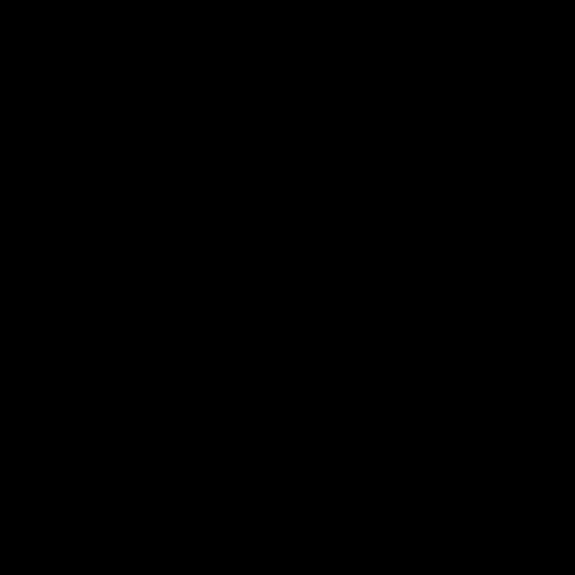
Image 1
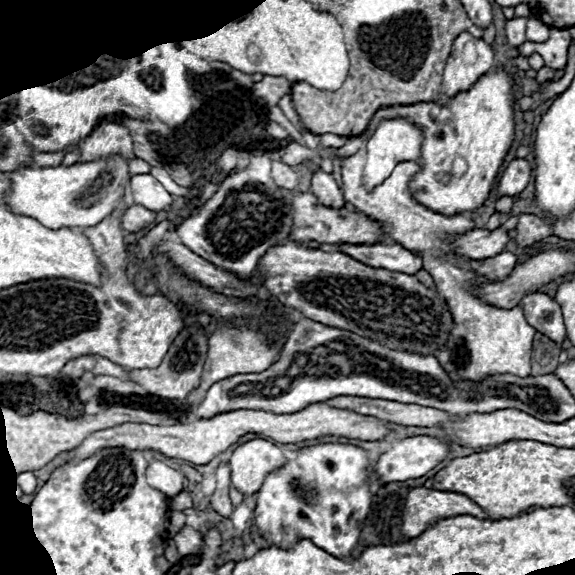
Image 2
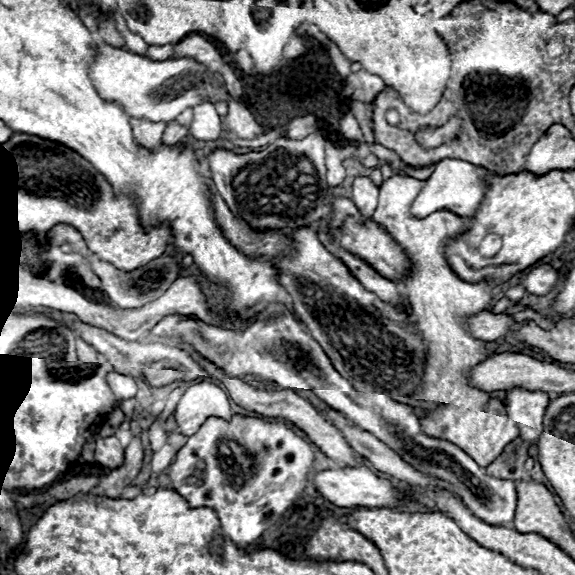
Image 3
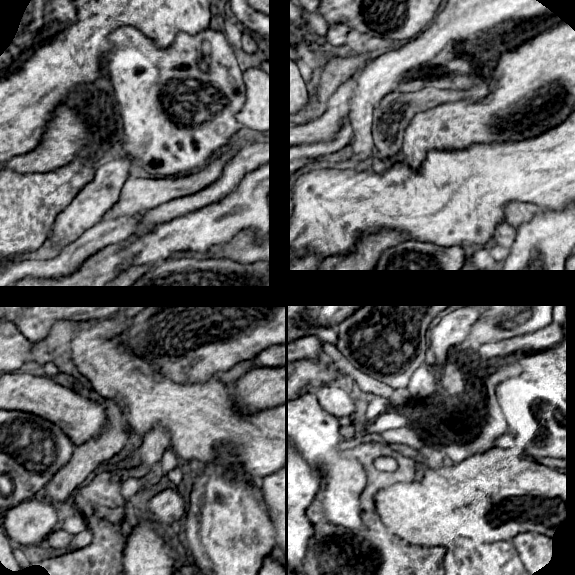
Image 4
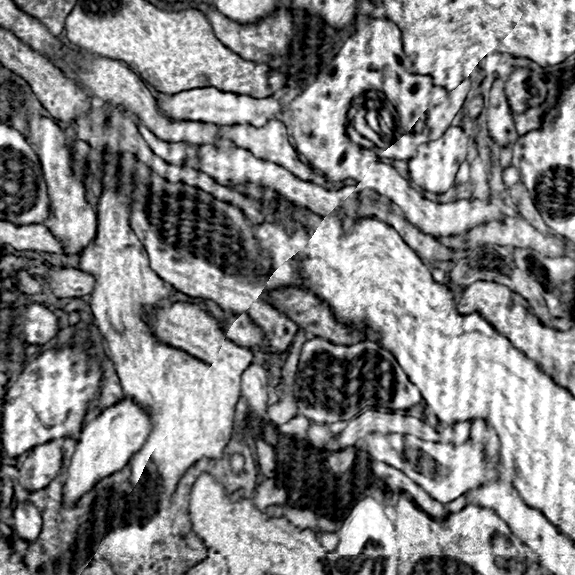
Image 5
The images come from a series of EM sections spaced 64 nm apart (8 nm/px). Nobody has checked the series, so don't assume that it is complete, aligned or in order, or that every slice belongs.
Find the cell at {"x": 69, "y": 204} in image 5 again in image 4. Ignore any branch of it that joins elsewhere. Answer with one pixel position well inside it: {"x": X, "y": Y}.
{"x": 82, "y": 419}

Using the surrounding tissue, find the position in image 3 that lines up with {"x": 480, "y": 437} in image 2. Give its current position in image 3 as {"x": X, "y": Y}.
{"x": 413, "y": 498}

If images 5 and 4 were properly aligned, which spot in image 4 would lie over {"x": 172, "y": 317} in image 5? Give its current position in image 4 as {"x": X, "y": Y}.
{"x": 234, "y": 400}

